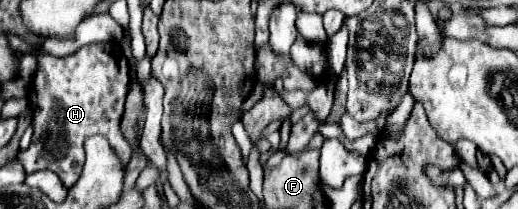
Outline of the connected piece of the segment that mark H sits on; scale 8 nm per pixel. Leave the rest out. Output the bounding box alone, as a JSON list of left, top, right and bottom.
[19,41,131,187]

